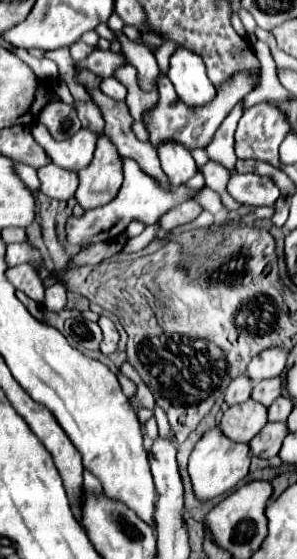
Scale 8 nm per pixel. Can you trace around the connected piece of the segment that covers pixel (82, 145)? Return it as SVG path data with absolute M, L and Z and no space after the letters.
M33 123L31 133L57 167L77 173L83 167L87 167L89 161L93 159L97 135L93 135L89 129L81 129L69 141L55 141L47 127L43 127L41 123Z

